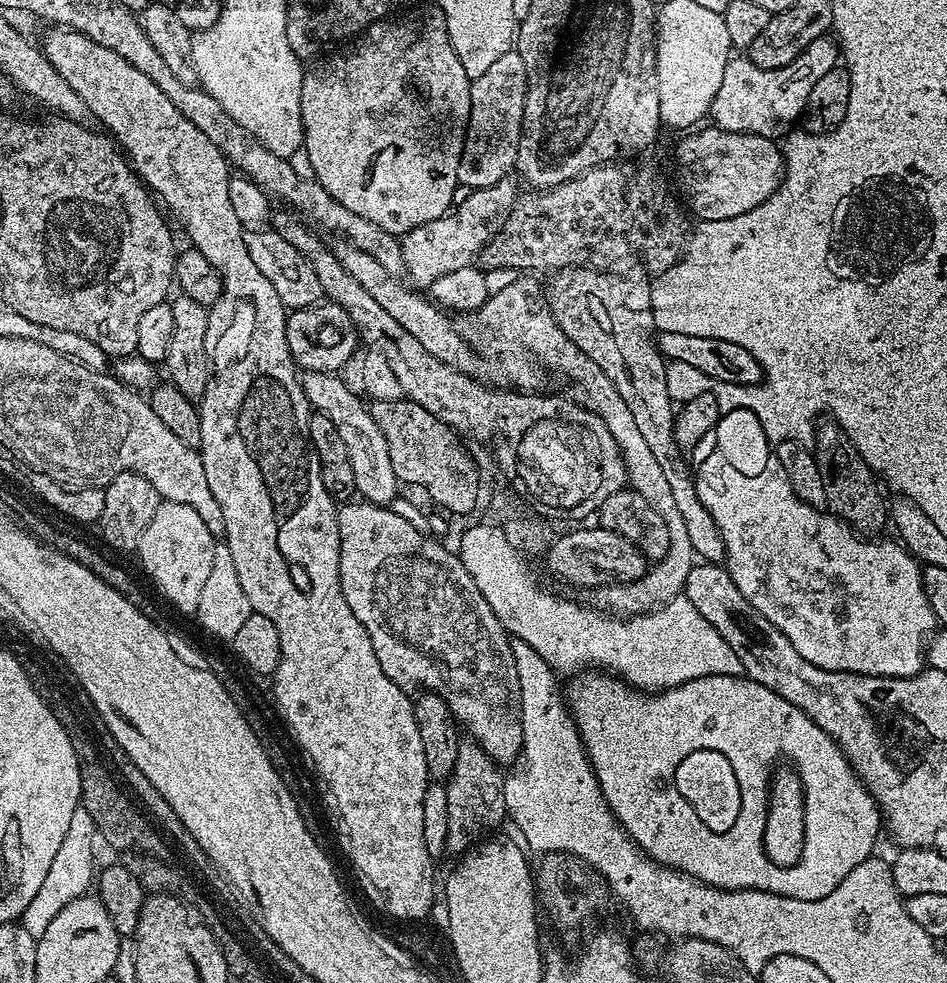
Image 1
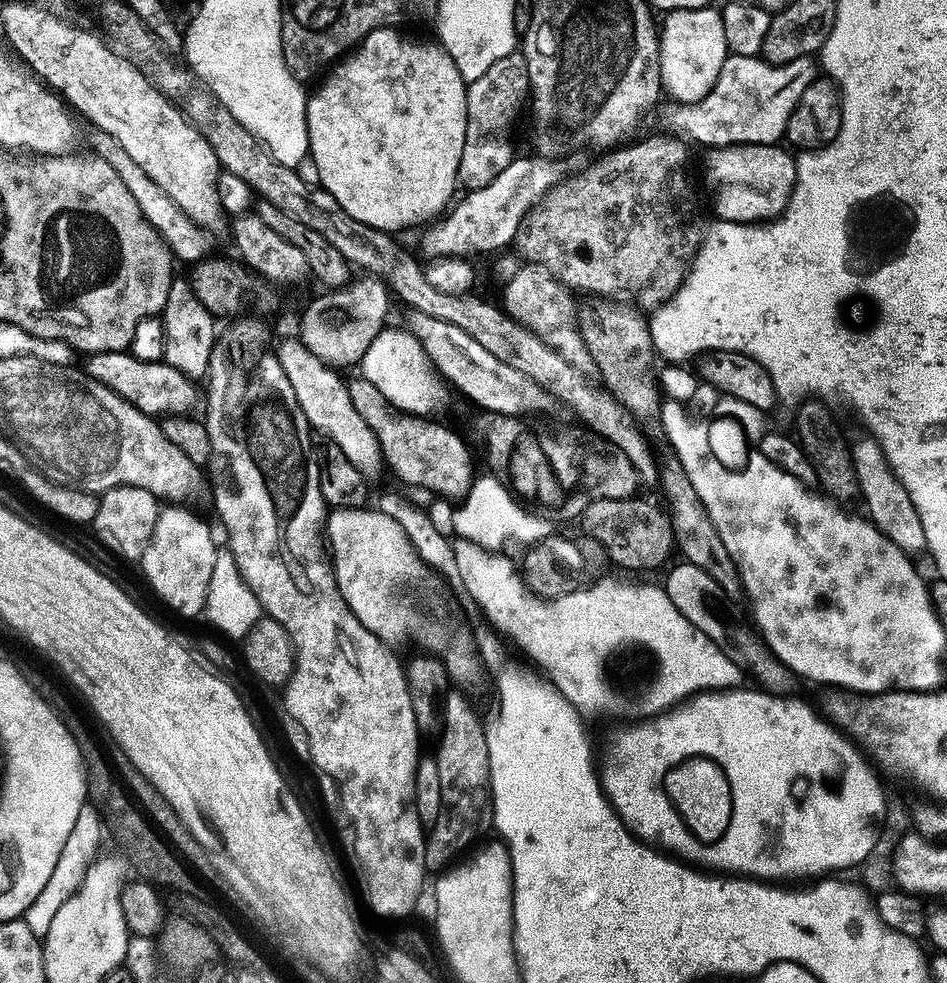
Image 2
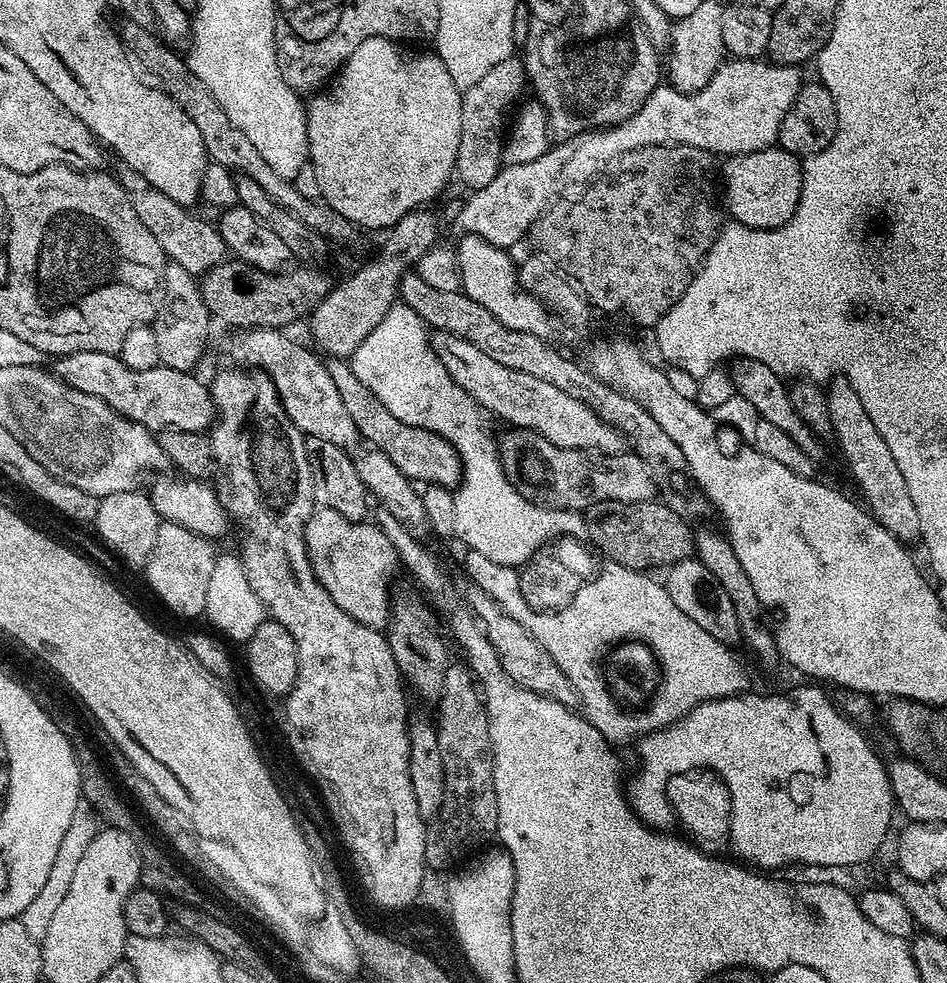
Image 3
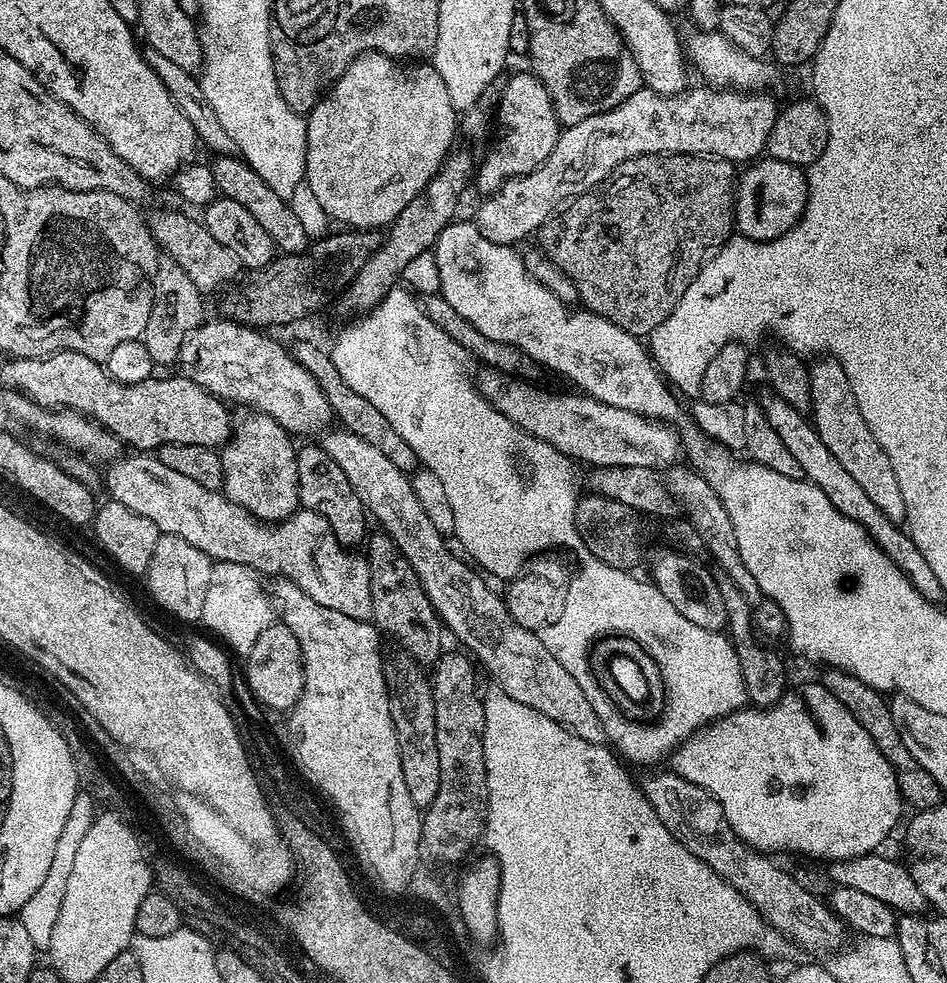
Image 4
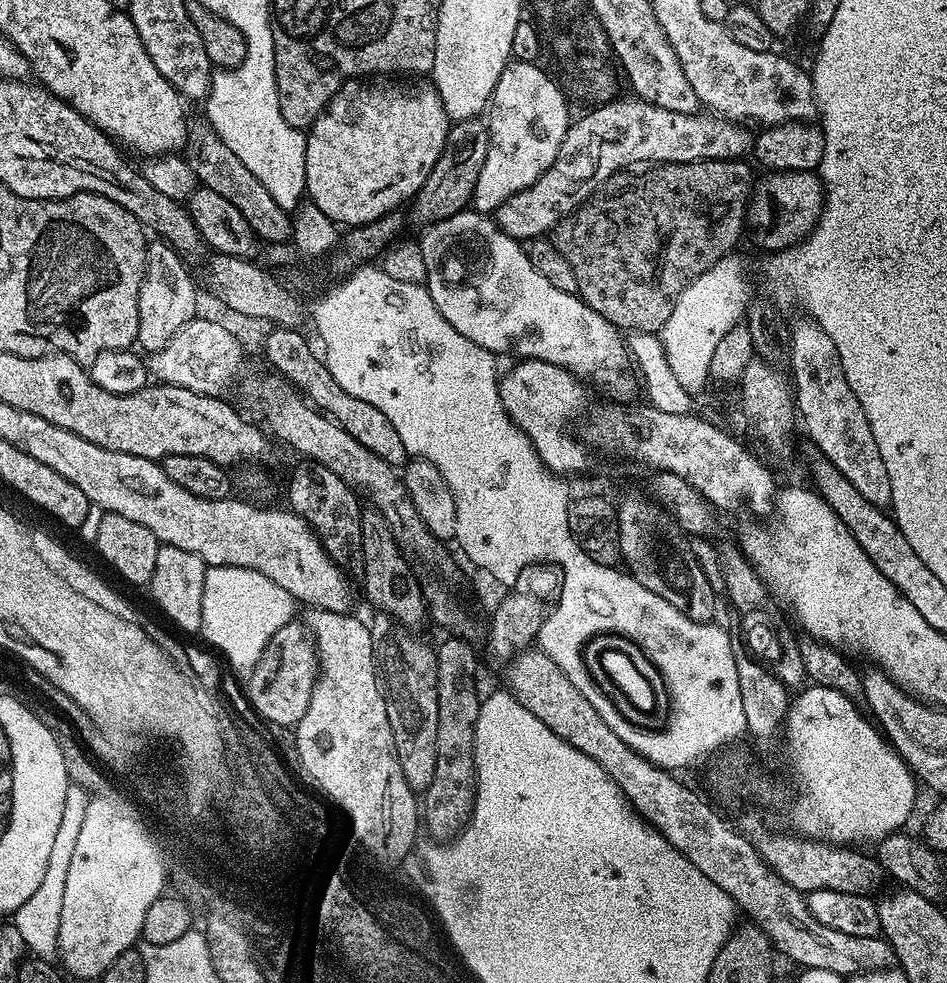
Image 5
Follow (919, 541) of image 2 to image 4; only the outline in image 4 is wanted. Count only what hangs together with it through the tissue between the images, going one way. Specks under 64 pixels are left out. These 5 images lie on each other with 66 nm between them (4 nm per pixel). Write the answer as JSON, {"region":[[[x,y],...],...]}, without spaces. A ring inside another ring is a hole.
{"region":[[[825,355],[816,365],[808,368],[810,378],[810,421],[827,449],[842,462],[847,473],[862,486],[864,493],[874,502],[878,510],[886,518],[895,522],[906,517],[906,502],[902,502],[902,490],[898,486],[898,478],[894,478],[894,466],[890,466],[890,458],[886,458],[886,450],[878,446],[876,435],[870,430],[868,420],[862,418],[858,410],[858,402],[854,398],[854,390],[846,378],[846,370],[835,356]]]}

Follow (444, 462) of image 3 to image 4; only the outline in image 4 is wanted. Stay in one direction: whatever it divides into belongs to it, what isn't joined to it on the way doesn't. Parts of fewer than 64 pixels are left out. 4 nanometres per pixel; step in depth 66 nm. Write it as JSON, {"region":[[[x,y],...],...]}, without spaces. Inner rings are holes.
{"region":[[[300,341],[291,345],[290,351],[299,364],[306,370],[310,370],[310,374],[322,386],[322,390],[332,406],[335,419],[341,420],[344,423],[341,425],[347,431],[358,434],[358,438],[370,442],[370,446],[378,446],[378,450],[382,450],[382,454],[386,454],[386,458],[390,458],[390,462],[394,462],[394,466],[398,466],[398,470],[411,473],[417,467],[418,459],[414,450],[398,434],[398,431],[390,426],[390,422],[382,416],[381,411],[373,403],[366,401],[342,380],[331,355],[327,351],[319,349],[316,345]]]}

